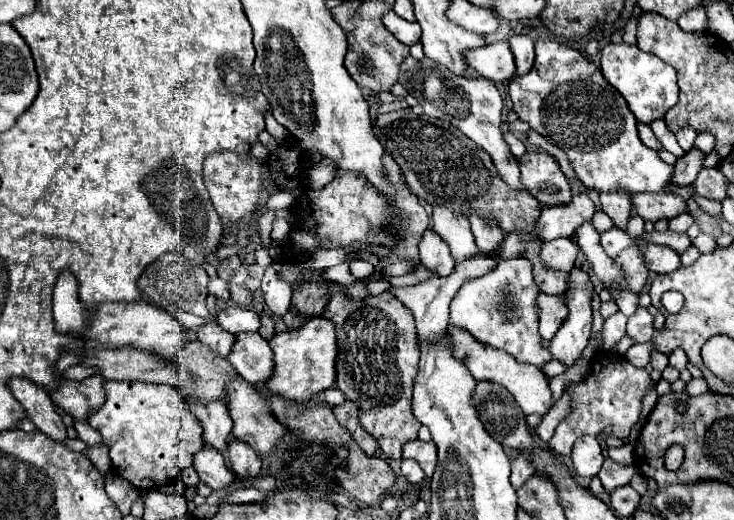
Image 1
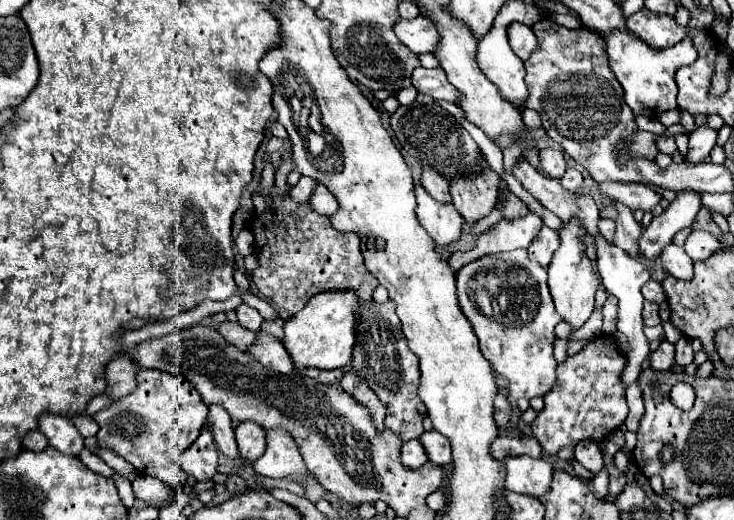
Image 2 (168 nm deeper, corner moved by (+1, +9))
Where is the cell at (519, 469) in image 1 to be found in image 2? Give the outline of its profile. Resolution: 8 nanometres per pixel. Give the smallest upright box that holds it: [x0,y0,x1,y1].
[491,437,542,461]

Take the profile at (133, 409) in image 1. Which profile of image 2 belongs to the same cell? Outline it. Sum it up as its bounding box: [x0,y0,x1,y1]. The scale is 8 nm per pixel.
[93,369,207,491]

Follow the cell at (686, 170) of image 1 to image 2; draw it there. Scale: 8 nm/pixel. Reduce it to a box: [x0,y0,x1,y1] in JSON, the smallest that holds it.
[685,125,717,163]

